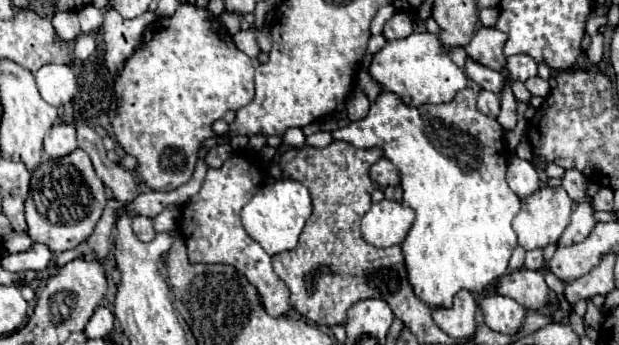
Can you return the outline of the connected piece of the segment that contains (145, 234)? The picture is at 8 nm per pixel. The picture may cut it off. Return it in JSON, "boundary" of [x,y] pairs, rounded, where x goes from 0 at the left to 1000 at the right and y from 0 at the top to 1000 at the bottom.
{"boundary":[[[216,629],[213,664],[226,699],[246,699],[249,693],[249,658],[246,658],[242,629]]]}

